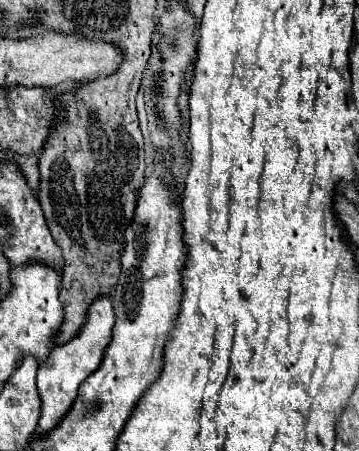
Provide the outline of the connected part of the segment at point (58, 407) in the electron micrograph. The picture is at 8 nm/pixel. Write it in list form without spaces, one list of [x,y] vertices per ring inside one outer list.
[[[100,297],[100,299],[92,301],[88,307],[86,323],[82,325],[78,335],[64,345],[52,347],[48,359],[44,363],[40,363],[36,379],[38,379],[40,399],[42,399],[42,417],[38,421],[38,429],[34,431],[34,435],[42,435],[42,433],[50,431],[50,427],[54,427],[54,423],[58,423],[58,419],[70,409],[70,405],[74,403],[74,399],[78,395],[80,383],[90,373],[94,373],[98,369],[102,355],[104,355],[104,349],[108,347],[108,343],[112,339],[114,321],[116,321],[116,317],[114,317],[114,309],[112,309],[110,299]]]

